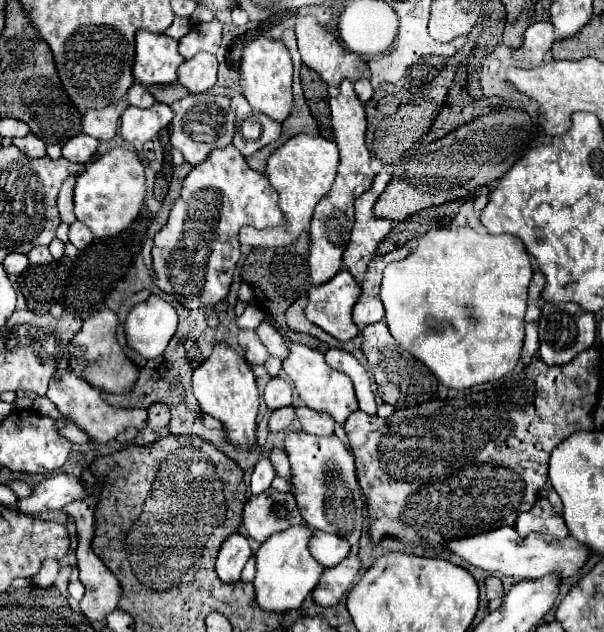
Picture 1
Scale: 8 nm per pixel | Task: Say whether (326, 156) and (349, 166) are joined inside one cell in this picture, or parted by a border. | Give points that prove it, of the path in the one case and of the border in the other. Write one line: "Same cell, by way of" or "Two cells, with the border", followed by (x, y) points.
Two cells, with the border (309, 231), (316, 204), (332, 189), (332, 184), (338, 173), (340, 163), (339, 150), (337, 144), (333, 141)

